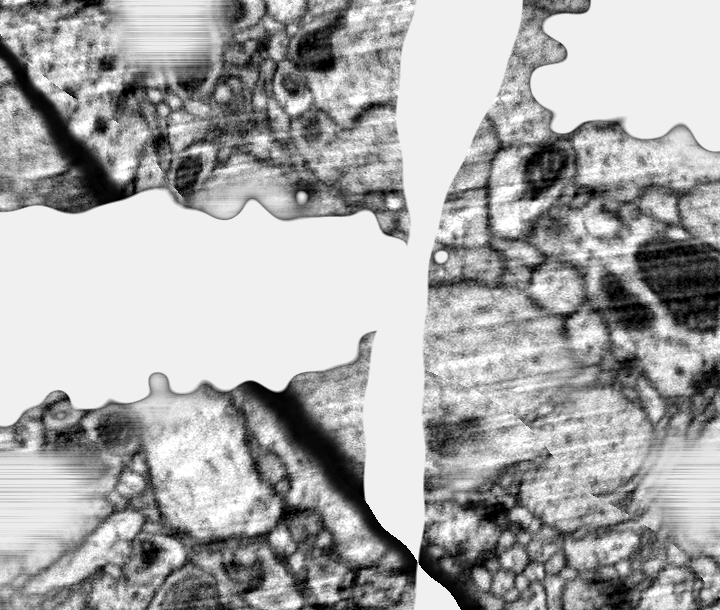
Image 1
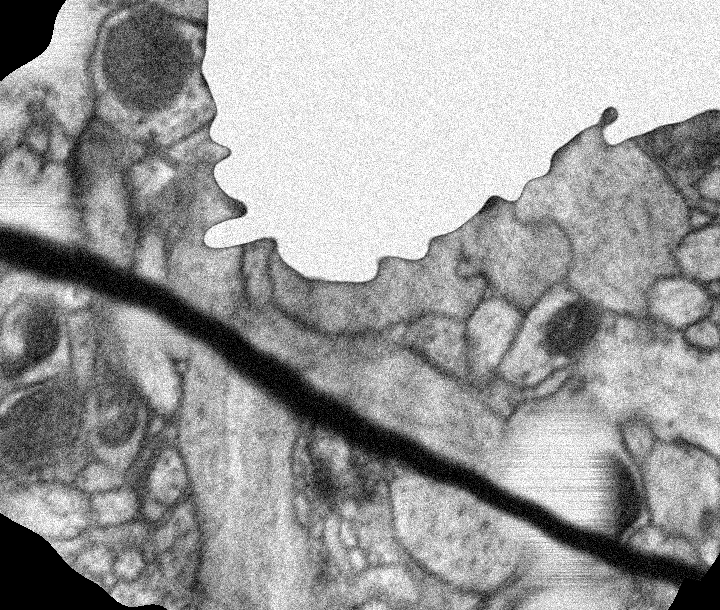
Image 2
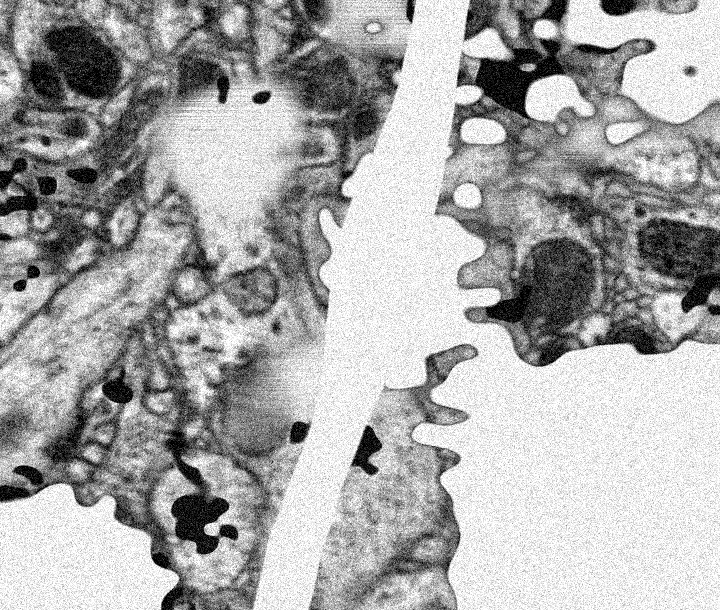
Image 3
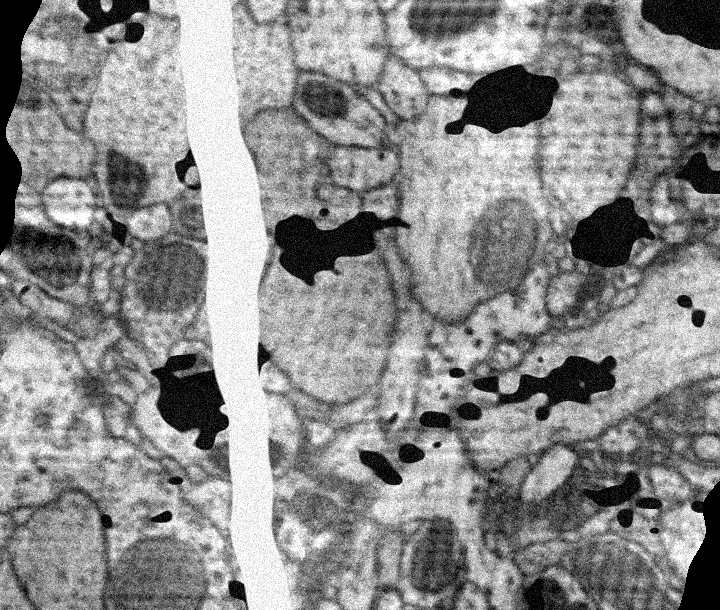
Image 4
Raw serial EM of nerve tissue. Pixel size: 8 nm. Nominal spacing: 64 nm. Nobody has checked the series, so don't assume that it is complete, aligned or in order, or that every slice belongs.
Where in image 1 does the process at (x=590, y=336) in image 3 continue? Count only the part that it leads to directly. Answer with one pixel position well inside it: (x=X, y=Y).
(x=291, y=88)

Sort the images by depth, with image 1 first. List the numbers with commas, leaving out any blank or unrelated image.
1, 2, 4, 3

